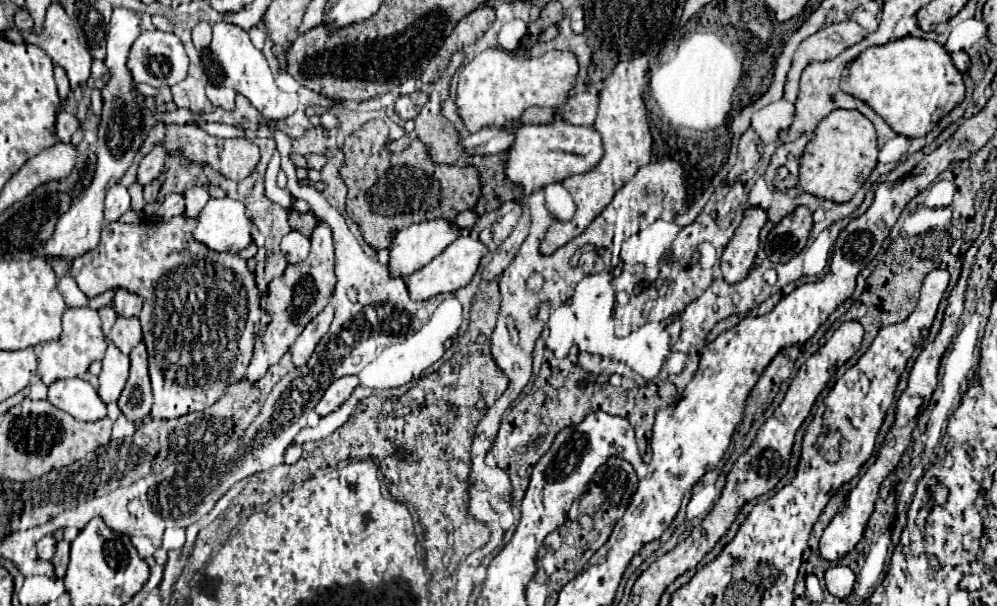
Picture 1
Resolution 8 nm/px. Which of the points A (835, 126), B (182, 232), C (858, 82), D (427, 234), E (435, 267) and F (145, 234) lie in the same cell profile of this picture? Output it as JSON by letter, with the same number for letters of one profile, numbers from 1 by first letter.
{"A":1,"B":2,"C":3,"D":4,"E":5,"F":2}

